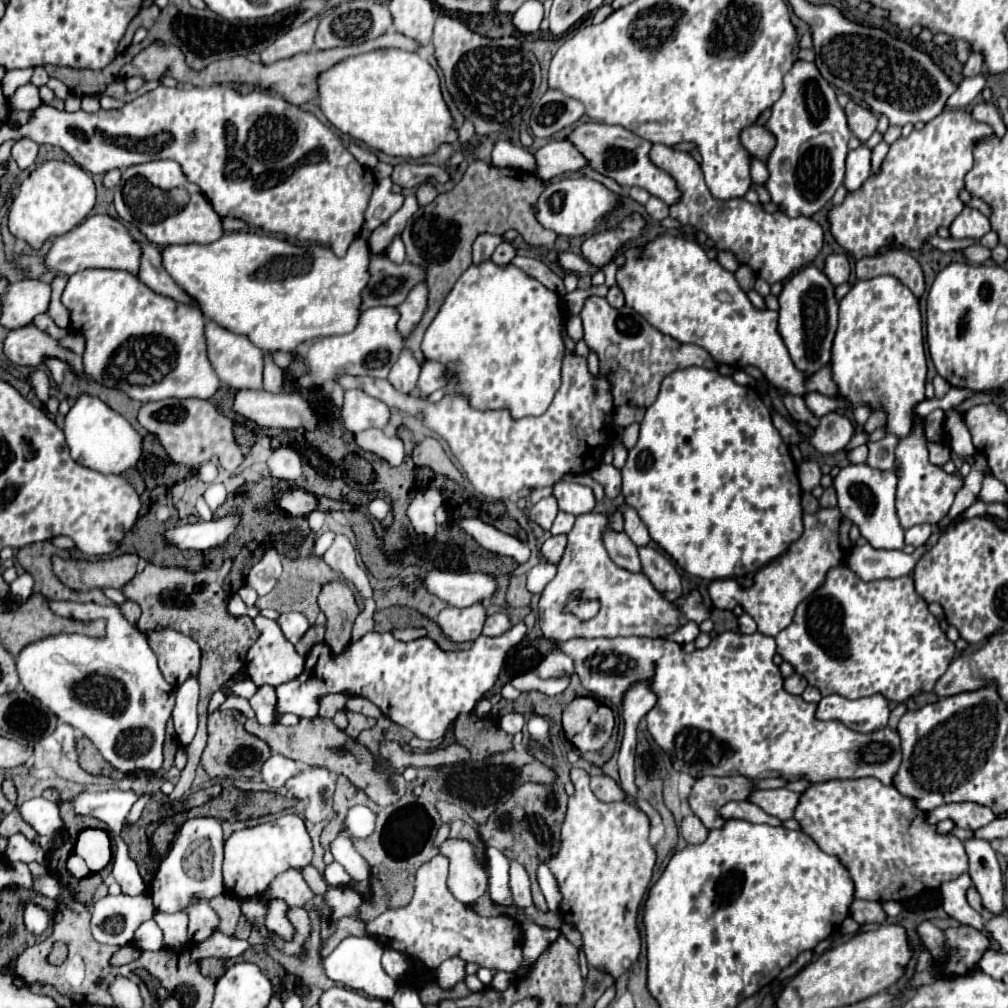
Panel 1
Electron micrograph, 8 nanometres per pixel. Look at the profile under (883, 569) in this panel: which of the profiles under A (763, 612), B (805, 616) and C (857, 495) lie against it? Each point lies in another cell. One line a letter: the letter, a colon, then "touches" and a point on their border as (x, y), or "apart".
A: touches (846, 555)
B: touches (873, 579)
C: touches (882, 549)

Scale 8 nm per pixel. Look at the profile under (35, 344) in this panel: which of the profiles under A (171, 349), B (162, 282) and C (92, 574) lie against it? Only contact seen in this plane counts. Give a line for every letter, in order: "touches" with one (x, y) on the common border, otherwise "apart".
A: touches (81, 366)
B: apart
C: apart

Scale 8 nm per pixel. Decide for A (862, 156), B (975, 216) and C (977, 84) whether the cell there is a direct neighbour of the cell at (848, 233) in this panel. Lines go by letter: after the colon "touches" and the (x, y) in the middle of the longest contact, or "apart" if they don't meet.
A: touches (860, 187)
B: touches (956, 216)
C: touches (956, 108)

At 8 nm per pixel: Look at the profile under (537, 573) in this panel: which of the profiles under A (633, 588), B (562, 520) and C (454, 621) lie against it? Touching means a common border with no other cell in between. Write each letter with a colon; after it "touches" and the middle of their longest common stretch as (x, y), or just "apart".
A: touches (551, 579)
B: apart
C: apart

